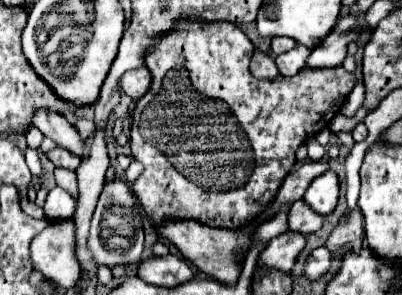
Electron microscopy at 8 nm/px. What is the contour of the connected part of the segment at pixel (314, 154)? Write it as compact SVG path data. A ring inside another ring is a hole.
M310 139L306 147L308 147L308 157L310 157L312 161L320 161L320 159L324 159L324 155L326 155L326 147L322 147L322 145L318 143L318 139Z

